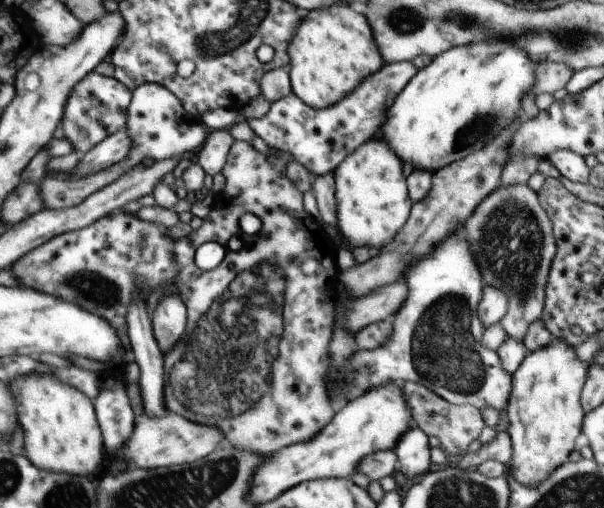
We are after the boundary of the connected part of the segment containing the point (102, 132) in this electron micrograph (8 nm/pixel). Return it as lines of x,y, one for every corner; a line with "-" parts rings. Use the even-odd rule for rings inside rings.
94,71
82,80
70,97
66,108
66,137
78,147
78,153
88,155
94,147
104,143
108,137
126,129
129,124
130,106
133,104
134,91
116,77
108,77

